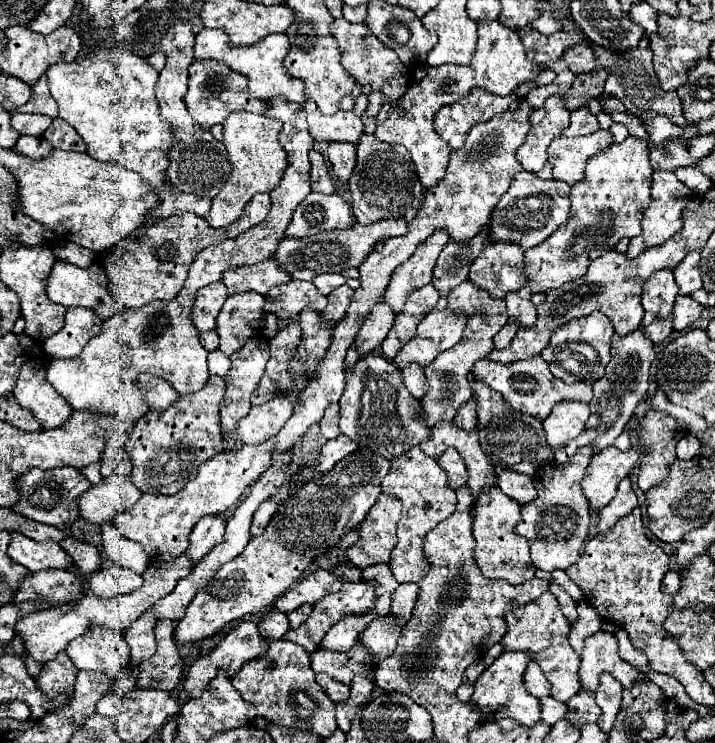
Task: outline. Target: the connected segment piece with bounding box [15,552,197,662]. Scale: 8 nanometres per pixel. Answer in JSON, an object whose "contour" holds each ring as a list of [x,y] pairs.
{"contour":[[[183,552],[183,556],[177,556],[171,562],[149,564],[149,568],[143,574],[143,586],[137,588],[135,592],[117,596],[117,598],[109,598],[109,600],[103,600],[103,598],[93,596],[91,592],[85,592],[77,600],[77,604],[63,604],[63,608],[39,610],[39,612],[29,614],[27,618],[17,622],[15,634],[19,634],[23,638],[27,652],[39,662],[53,660],[57,656],[57,652],[65,650],[73,638],[83,636],[83,632],[87,632],[87,628],[91,628],[91,626],[101,626],[101,628],[125,634],[127,628],[131,626],[131,622],[135,622],[143,612],[147,612],[151,608],[151,604],[155,604],[159,598],[171,594],[175,584],[179,582],[179,578],[185,578],[187,574],[191,574],[195,564],[197,562],[191,562],[191,558],[185,552]]]}

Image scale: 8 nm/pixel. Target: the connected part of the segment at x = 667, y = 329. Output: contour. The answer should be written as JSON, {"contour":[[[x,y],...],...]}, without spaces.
{"contour":[[[649,312],[643,316],[641,326],[643,326],[643,334],[645,334],[653,344],[663,342],[663,340],[671,334],[671,330],[673,330],[671,316],[665,318],[665,320],[659,320],[657,316],[653,316],[653,314],[649,314]]]}

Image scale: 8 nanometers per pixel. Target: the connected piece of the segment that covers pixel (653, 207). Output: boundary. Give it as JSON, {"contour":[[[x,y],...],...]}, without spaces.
{"contour":[[[655,172],[653,174],[653,182],[651,182],[651,204],[649,208],[643,212],[643,220],[641,220],[641,228],[643,232],[635,238],[631,238],[629,242],[629,250],[627,250],[627,256],[637,256],[641,254],[645,248],[651,248],[651,246],[661,246],[665,244],[671,236],[679,234],[679,228],[683,226],[683,220],[681,220],[681,212],[685,206],[687,206],[687,200],[693,196],[693,192],[677,180],[677,176],[673,172]]]}

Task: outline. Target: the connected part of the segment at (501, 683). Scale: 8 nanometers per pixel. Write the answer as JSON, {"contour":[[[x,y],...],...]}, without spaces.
{"contour":[[[503,652],[475,682],[471,702],[475,702],[483,714],[483,720],[513,718],[525,726],[539,722],[539,700],[533,698],[523,686],[523,672],[531,662],[531,652]]]}

